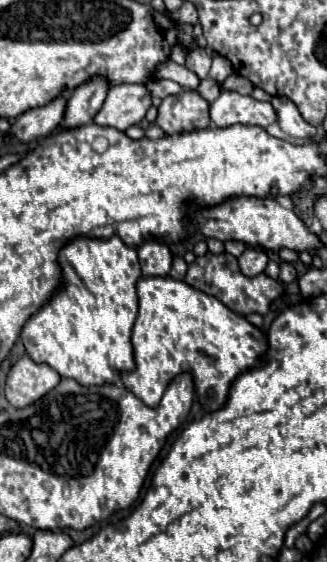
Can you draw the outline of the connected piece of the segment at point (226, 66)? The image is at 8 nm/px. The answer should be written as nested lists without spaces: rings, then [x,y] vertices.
[[[213,54],[213,66],[211,66],[209,76],[211,76],[217,84],[221,84],[221,86],[223,86],[223,82],[227,80],[227,76],[229,76],[231,72],[233,72],[231,62],[229,62],[227,58],[219,56],[219,54]]]

